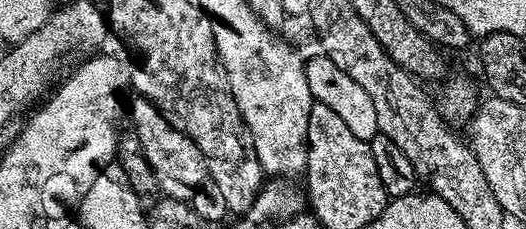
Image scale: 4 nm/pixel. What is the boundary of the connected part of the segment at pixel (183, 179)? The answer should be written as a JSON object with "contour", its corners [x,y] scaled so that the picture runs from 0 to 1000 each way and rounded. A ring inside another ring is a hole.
{"contour":[[[266,419],[255,432],[249,568],[264,594],[264,629],[272,629],[272,681],[279,681],[287,751],[295,751],[300,834],[316,865],[365,869],[375,817],[394,777],[390,668],[371,629],[365,594],[352,581],[342,546],[331,541],[323,502],[293,445]]]}

